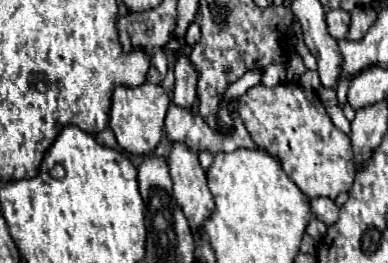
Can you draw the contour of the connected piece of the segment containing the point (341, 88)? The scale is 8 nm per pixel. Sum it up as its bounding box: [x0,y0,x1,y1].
[336,76,353,108]

